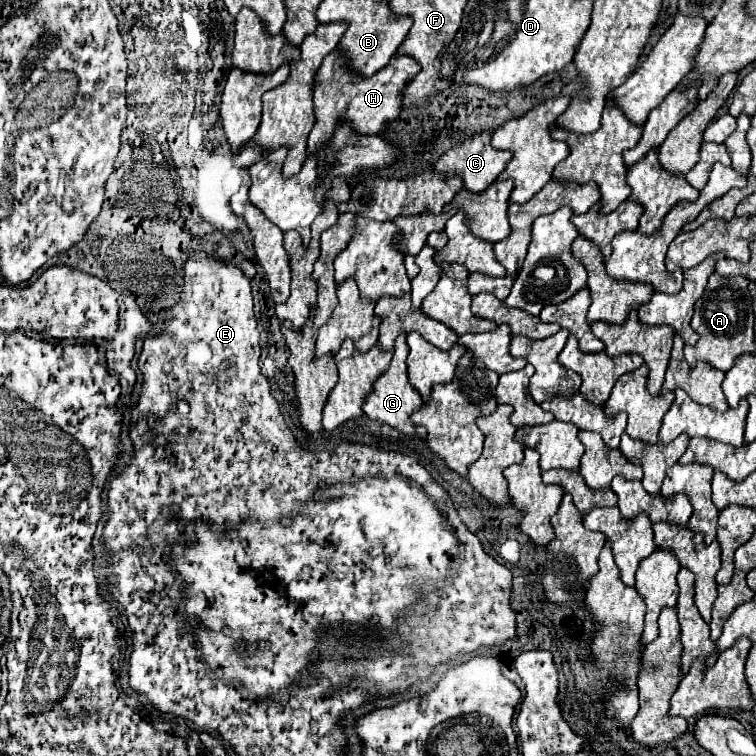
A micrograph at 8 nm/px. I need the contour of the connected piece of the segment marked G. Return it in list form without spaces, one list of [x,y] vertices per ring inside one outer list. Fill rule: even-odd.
[[[401,333],[401,335],[397,337],[397,341],[395,341],[395,351],[393,351],[393,361],[391,361],[391,365],[389,365],[389,371],[387,371],[381,379],[377,379],[373,393],[367,395],[367,399],[365,399],[365,403],[363,403],[363,413],[365,413],[371,421],[377,421],[377,423],[381,423],[381,425],[389,425],[389,427],[393,427],[393,429],[397,429],[397,431],[401,431],[401,433],[405,433],[405,435],[409,435],[409,437],[419,437],[409,417],[411,417],[415,411],[421,409],[423,401],[421,401],[421,397],[417,395],[417,391],[413,391],[413,389],[409,387],[407,367],[405,367],[407,353],[409,353],[409,349],[407,349],[407,343],[405,343],[405,333]]]

